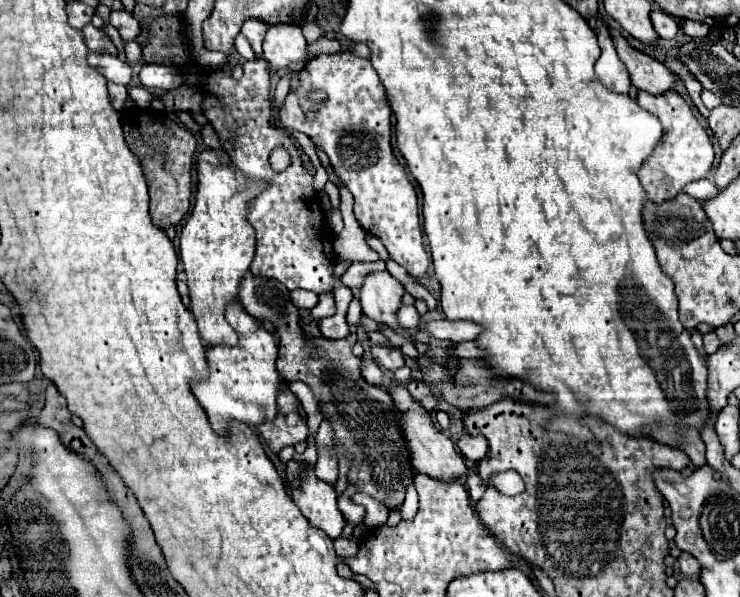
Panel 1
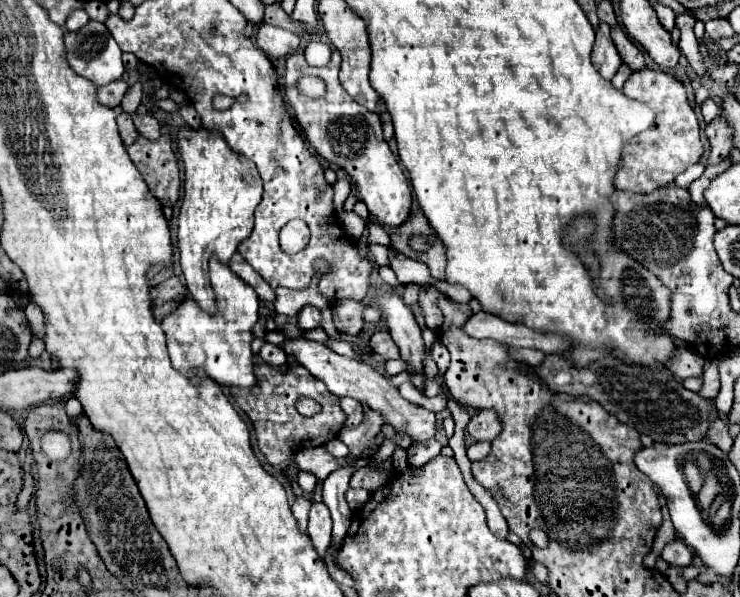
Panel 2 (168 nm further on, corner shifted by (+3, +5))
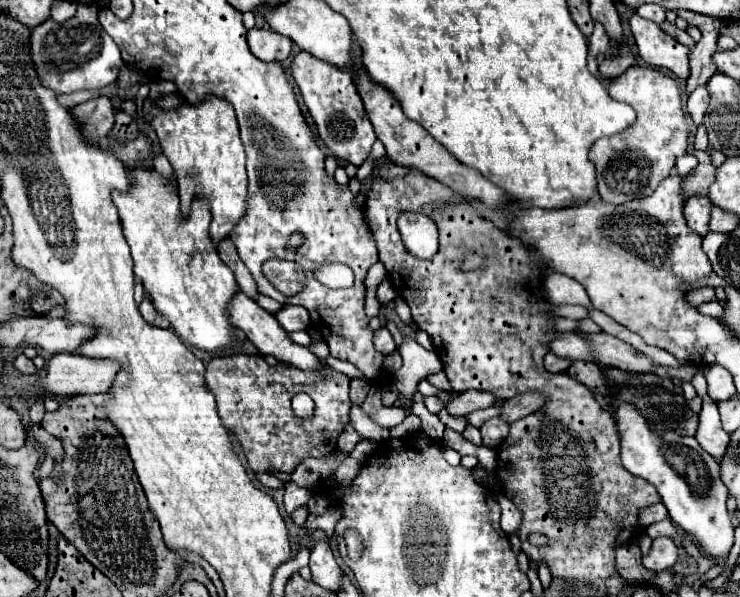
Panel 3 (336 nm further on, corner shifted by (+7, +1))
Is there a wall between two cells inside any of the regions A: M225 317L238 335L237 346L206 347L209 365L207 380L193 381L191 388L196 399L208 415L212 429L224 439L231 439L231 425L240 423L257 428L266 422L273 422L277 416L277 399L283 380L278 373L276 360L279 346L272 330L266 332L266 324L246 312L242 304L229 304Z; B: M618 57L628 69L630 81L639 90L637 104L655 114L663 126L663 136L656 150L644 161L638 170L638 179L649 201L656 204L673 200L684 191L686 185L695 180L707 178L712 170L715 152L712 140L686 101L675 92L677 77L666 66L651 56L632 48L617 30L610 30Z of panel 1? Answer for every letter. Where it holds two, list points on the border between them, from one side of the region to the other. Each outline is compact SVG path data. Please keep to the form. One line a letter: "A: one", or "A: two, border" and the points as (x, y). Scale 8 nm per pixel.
A: one
B: two, border (639, 91), (645, 90), (654, 95), (669, 89), (674, 91)

